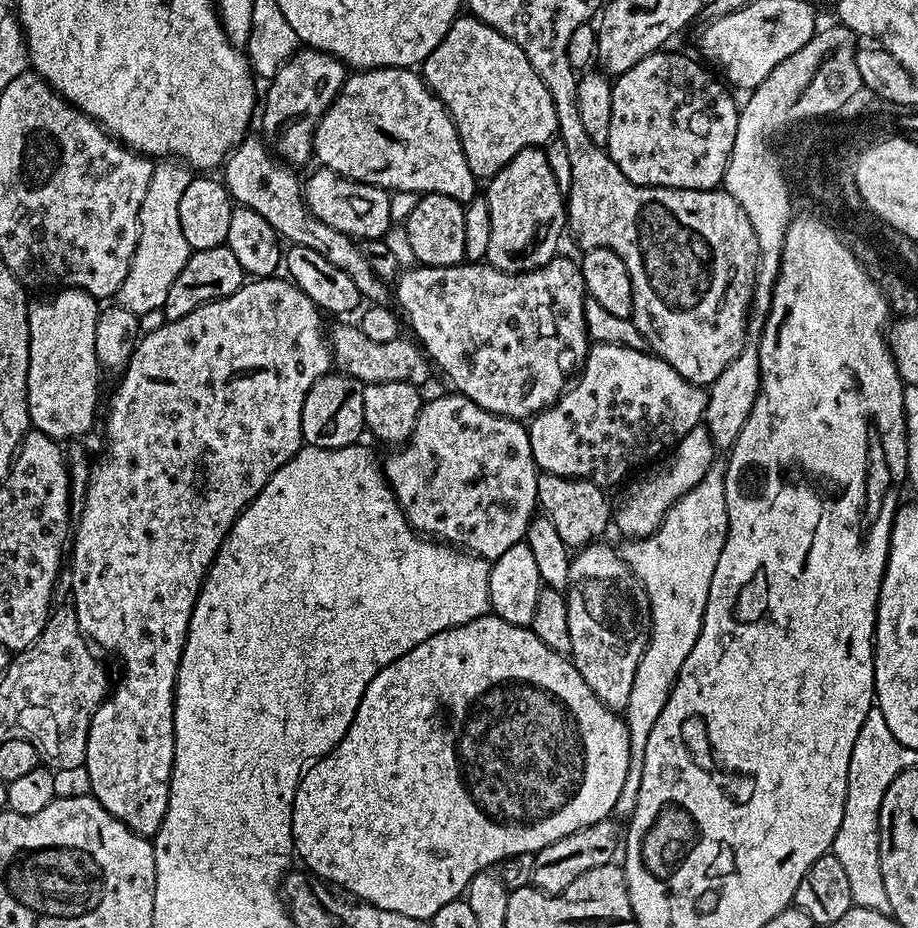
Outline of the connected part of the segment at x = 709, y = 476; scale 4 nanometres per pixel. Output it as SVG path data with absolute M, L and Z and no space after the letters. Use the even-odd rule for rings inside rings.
M713 466L683 498L666 514L662 526L653 536L636 538L622 548L624 561L632 567L644 592L648 595L648 614L650 631L648 645L636 667L634 686L630 686L628 707L623 709L624 723L628 725L630 738L630 764L626 774L626 782L622 785L622 794L618 794L615 819L627 822L632 819L634 806L638 806L638 786L642 786L642 762L646 750L646 738L650 738L650 730L654 730L654 722L658 722L658 714L662 714L662 706L672 693L674 682L682 670L682 662L686 662L686 654L694 650L694 642L698 642L698 634L704 625L704 611L710 594L710 578L714 578L714 566L718 566L718 554L722 554L722 546L728 537L728 511L726 510L726 494L724 493L724 469Z

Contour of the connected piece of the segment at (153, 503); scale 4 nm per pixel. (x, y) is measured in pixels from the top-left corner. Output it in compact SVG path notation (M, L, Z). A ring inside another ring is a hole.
M256 278L251 282L245 282L234 294L230 294L221 300L211 300L208 304L198 306L198 310L186 314L186 318L167 321L158 330L145 332L139 337L138 343L135 345L132 352L132 357L129 359L127 367L124 368L122 375L119 377L119 379L121 378L120 385L117 386L116 393L113 394L112 401L108 404L108 421L104 424L104 436L108 441L104 444L104 457L98 462L96 460L95 463L91 465L88 489L85 494L85 506L84 509L81 510L78 523L76 524L78 525L77 528L76 525L74 528L74 539L70 544L70 564L72 560L72 568L70 568L71 603L80 611L80 622L84 625L85 631L90 632L91 637L95 637L95 642L100 640L103 641L104 645L108 645L110 648L119 648L125 657L125 663L128 663L128 679L121 685L116 684L111 691L111 695L101 702L98 706L98 710L92 715L92 721L88 727L88 737L86 738L86 758L84 759L83 768L90 774L91 795L95 796L97 802L99 802L109 814L121 820L127 828L134 830L140 836L147 836L149 838L155 837L156 832L162 826L164 815L168 809L168 791L170 790L170 782L172 781L172 763L174 762L174 754L176 753L174 722L172 721L174 698L176 697L176 675L178 674L178 666L180 665L180 655L182 654L184 643L188 637L188 623L192 617L196 595L200 592L200 586L203 584L204 579L208 577L212 559L218 554L222 542L228 537L228 532L234 526L236 519L244 513L244 509L248 507L248 503L260 493L262 486L266 486L266 482L270 482L270 478L273 474L282 466L286 466L286 462L290 462L294 458L294 454L298 454L298 450L304 444L304 435L302 434L302 402L306 402L306 394L310 390L310 386L314 386L314 382L318 378L322 378L326 375L333 367L332 349L329 341L326 339L326 324L324 328L325 317L322 315L320 309L316 307L315 302L312 301L299 286L293 284L291 279L280 279L281 278Z

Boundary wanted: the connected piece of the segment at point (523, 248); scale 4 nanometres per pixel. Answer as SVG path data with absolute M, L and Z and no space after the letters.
M530 146L514 154L487 184L490 206L487 263L511 274L529 272L555 260L561 251L560 239L566 236L566 196L550 170L547 151L540 146Z

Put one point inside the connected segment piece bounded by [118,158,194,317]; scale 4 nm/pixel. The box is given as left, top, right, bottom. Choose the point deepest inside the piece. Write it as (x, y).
(161, 251)

